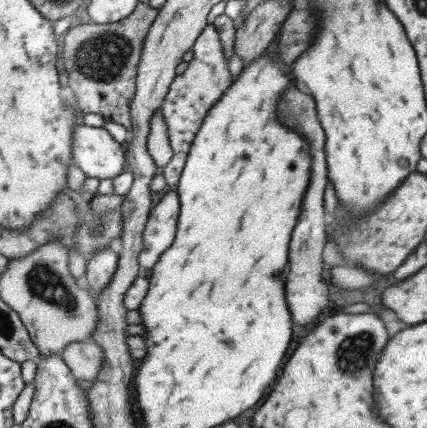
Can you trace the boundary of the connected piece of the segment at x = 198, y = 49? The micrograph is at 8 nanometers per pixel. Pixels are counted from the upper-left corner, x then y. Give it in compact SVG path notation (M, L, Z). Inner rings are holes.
M213 24L208 25L207 29L199 35L192 50L195 53L195 58L172 83L171 91L168 92L162 107L175 154L172 161L161 172L167 179L168 185L175 187L178 187L181 175L187 165L192 144L195 142L208 112L220 101L220 98L223 98L230 89L230 85L234 83L232 73L228 71L228 62L224 59L220 33Z

